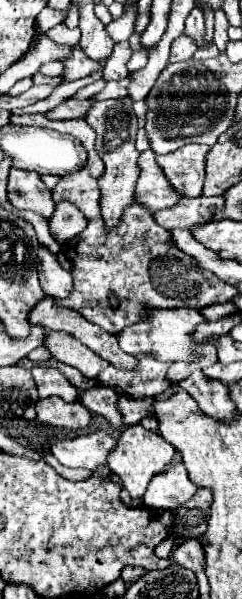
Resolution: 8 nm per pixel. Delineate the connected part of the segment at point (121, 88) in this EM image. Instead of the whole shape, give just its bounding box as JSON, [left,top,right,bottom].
[93,78,131,102]

